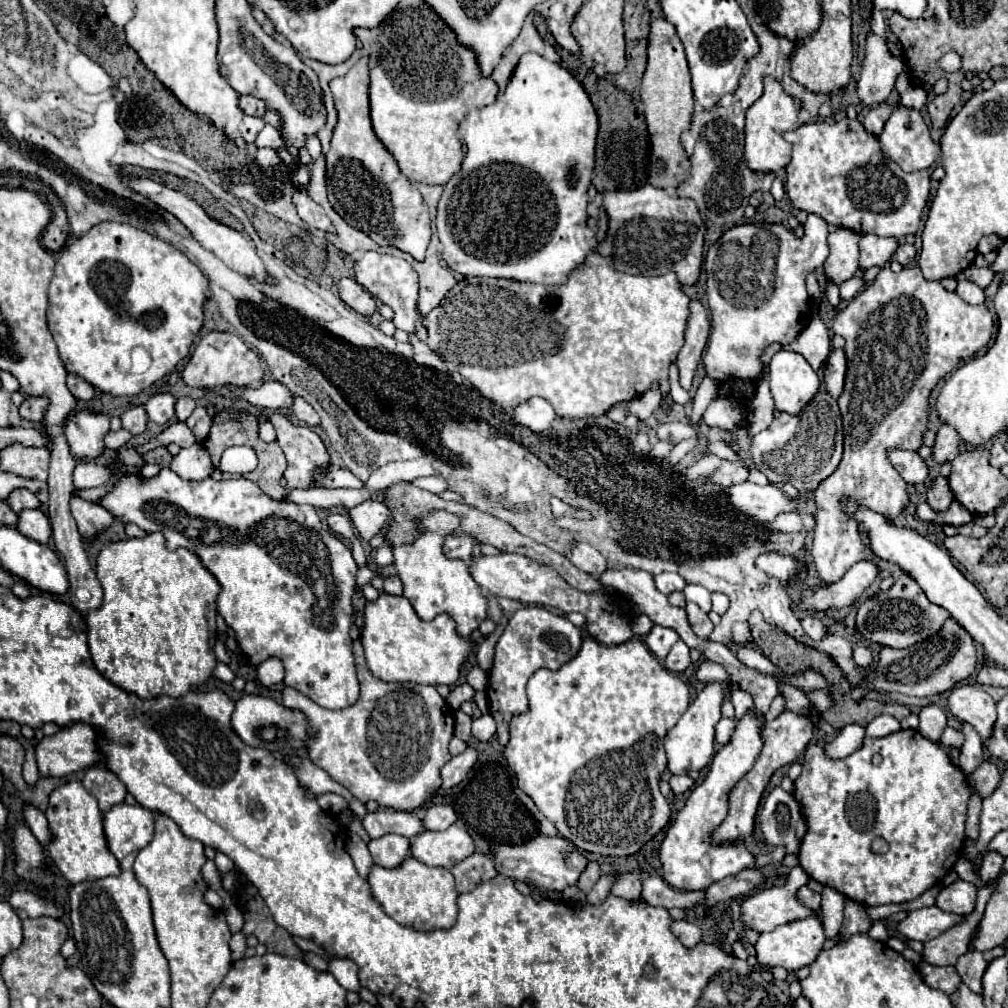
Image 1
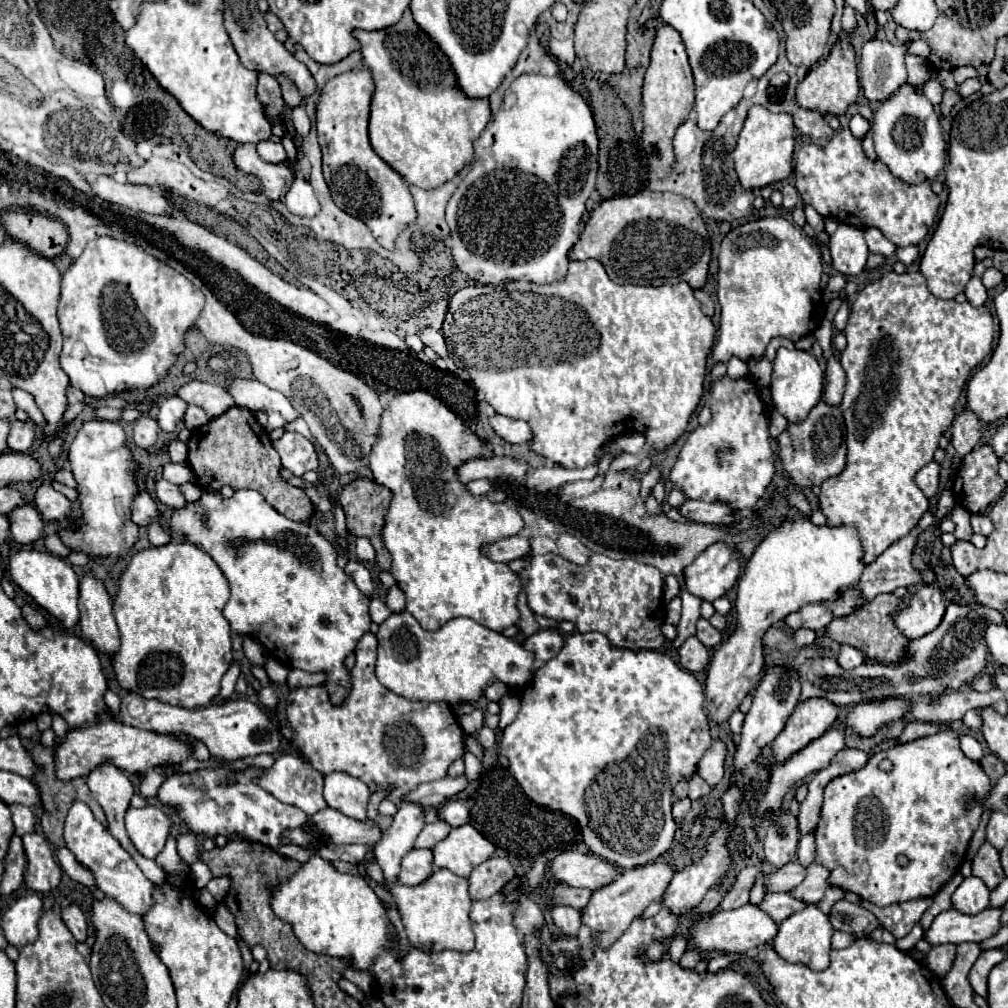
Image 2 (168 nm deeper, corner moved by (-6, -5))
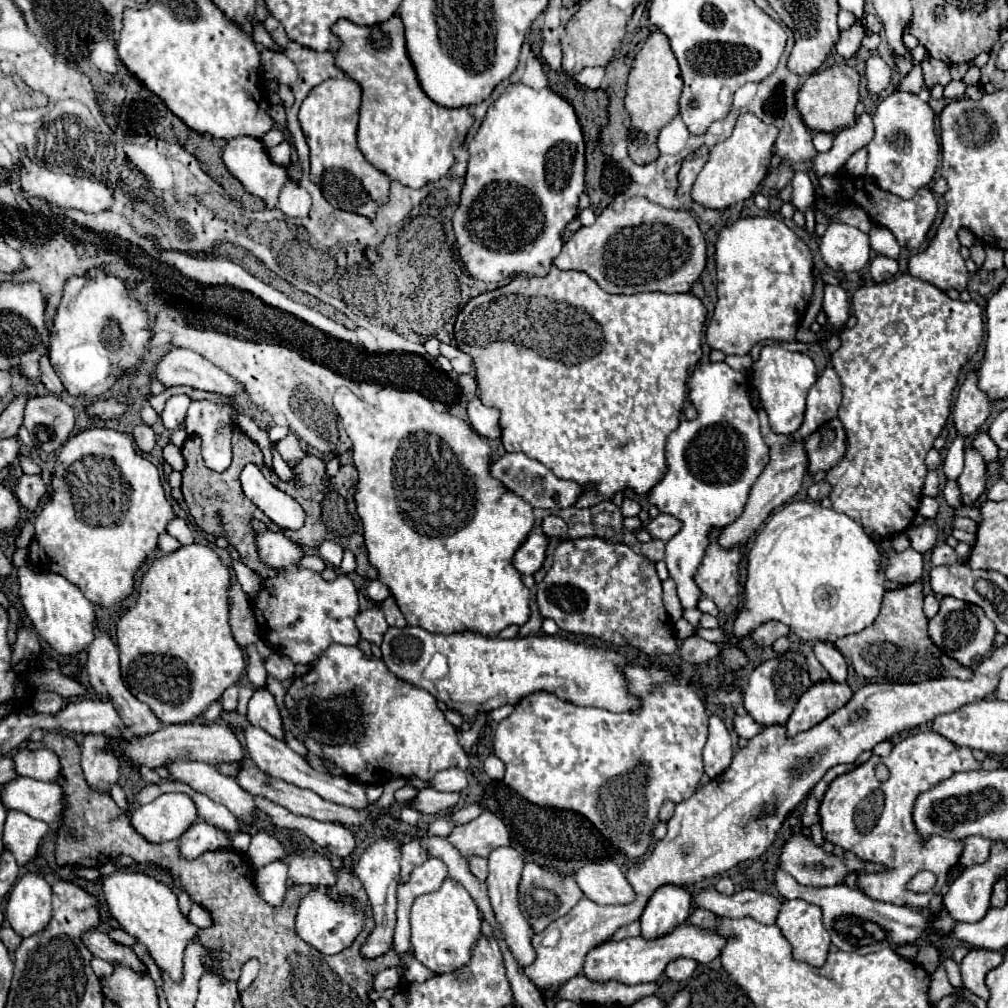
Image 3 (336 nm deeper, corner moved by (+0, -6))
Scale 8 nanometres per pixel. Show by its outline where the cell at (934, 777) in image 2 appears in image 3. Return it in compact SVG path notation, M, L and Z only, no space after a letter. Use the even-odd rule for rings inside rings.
M922 731L898 741L888 757L872 755L864 765L858 765L830 783L820 805L824 839L842 847L844 851L854 851L860 859L886 863L886 867L890 867L890 871L882 875L862 875L858 881L860 891L866 891L866 895L884 903L916 909L926 909L930 899L942 893L946 875L958 863L958 855L962 853L962 841L950 841L934 835L934 839L922 843L922 839L918 839L918 831L914 831L910 807L914 807L914 799L920 793L938 785L942 779L948 779L958 771L976 771L980 767L982 765L974 759L968 747L954 747L954 743L942 739L942 735ZM878 763L884 763L890 769L890 777L884 783L874 775L874 767ZM924 869L938 877L936 885L930 893L912 893L908 889L908 881Z

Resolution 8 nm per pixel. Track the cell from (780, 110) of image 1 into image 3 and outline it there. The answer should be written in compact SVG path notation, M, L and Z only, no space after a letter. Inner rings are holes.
M742 113L736 121L732 135L726 141L712 147L704 169L700 171L700 175L692 185L690 191L692 199L706 209L720 209L720 211L750 199L758 189L758 185L762 183L762 179L766 177L776 137L778 129L774 125L762 123L756 115Z

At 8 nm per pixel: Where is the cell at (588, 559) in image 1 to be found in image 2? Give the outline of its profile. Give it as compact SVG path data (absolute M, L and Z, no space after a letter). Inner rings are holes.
M562 534L558 540L556 540L556 546L558 546L558 554L574 564L580 564L580 566L586 566L592 552L576 538L576 536L570 536L570 534Z

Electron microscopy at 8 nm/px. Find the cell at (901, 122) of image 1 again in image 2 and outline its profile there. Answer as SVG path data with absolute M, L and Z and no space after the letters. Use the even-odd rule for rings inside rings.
M904 84L876 110L872 130L878 160L884 162L894 176L906 182L930 182L946 164L946 142L942 138L938 114L934 106L924 98L924 94L912 90L908 84Z

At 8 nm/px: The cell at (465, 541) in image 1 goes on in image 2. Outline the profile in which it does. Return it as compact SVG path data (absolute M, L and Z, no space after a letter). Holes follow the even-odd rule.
M520 536L500 538L492 544L482 546L482 554L494 562L510 562L514 558L526 558L528 552L530 552L530 542Z

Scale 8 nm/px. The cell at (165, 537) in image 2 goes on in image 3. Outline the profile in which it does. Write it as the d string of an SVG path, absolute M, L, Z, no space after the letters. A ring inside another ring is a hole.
M160 535L160 549L162 549L162 553L174 553L174 551L178 551L182 545L180 545L180 541L178 539L174 539L172 535Z

